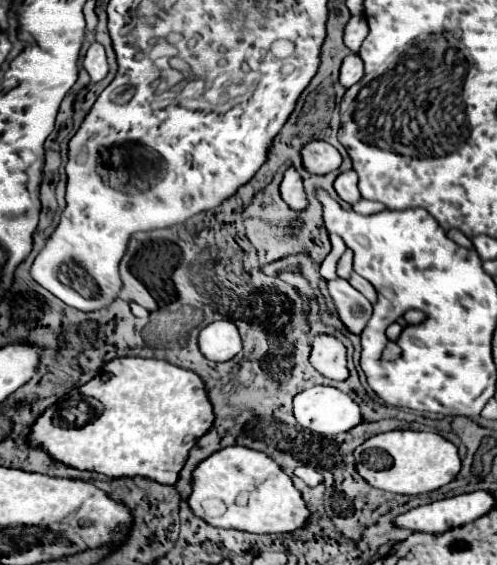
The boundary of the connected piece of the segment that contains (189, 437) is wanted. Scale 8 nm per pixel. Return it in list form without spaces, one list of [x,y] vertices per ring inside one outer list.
[[[115,358],[107,362],[93,380],[79,386],[71,394],[77,398],[95,398],[103,404],[103,410],[97,416],[97,408],[65,408],[65,396],[61,396],[35,420],[27,440],[55,462],[63,462],[65,466],[77,470],[105,474],[109,478],[147,476],[161,484],[175,484],[191,446],[213,424],[213,408],[205,394],[203,380],[197,378],[195,372],[187,372],[163,360]]]

